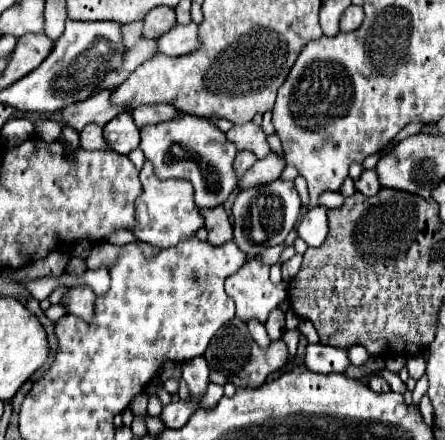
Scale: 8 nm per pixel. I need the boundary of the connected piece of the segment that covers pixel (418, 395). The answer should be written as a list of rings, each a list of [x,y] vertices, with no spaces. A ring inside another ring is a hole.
[[[424,374],[416,383],[414,390],[412,391],[412,403],[417,407],[421,398],[426,394],[428,389],[427,375]]]

